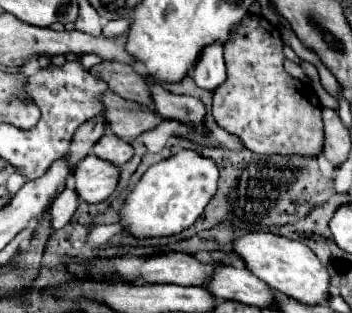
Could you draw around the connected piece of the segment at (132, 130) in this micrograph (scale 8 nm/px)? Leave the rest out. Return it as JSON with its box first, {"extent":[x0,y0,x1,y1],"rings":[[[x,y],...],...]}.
{"extent":[103,91,163,141],"rings":[[[105,91],[103,95],[103,113],[109,131],[125,141],[139,137],[163,121],[157,113],[143,105],[133,105],[133,101],[125,101],[113,91]]]}

